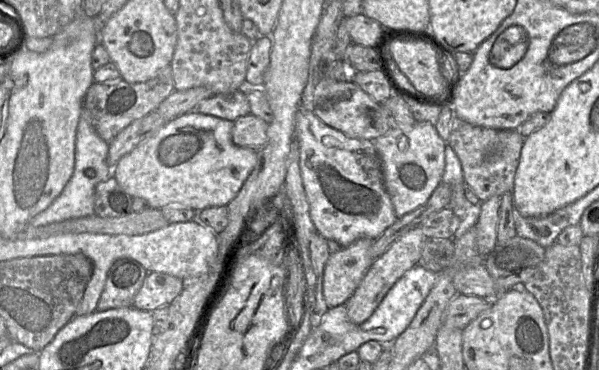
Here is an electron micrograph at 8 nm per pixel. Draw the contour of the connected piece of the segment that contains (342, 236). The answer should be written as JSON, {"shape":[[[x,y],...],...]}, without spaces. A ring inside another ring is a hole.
{"shape":[[[300,105],[295,118],[295,143],[310,218],[322,237],[335,240],[343,248],[362,237],[378,238],[396,221],[397,216],[383,182],[381,160],[371,140],[348,137]]]}

